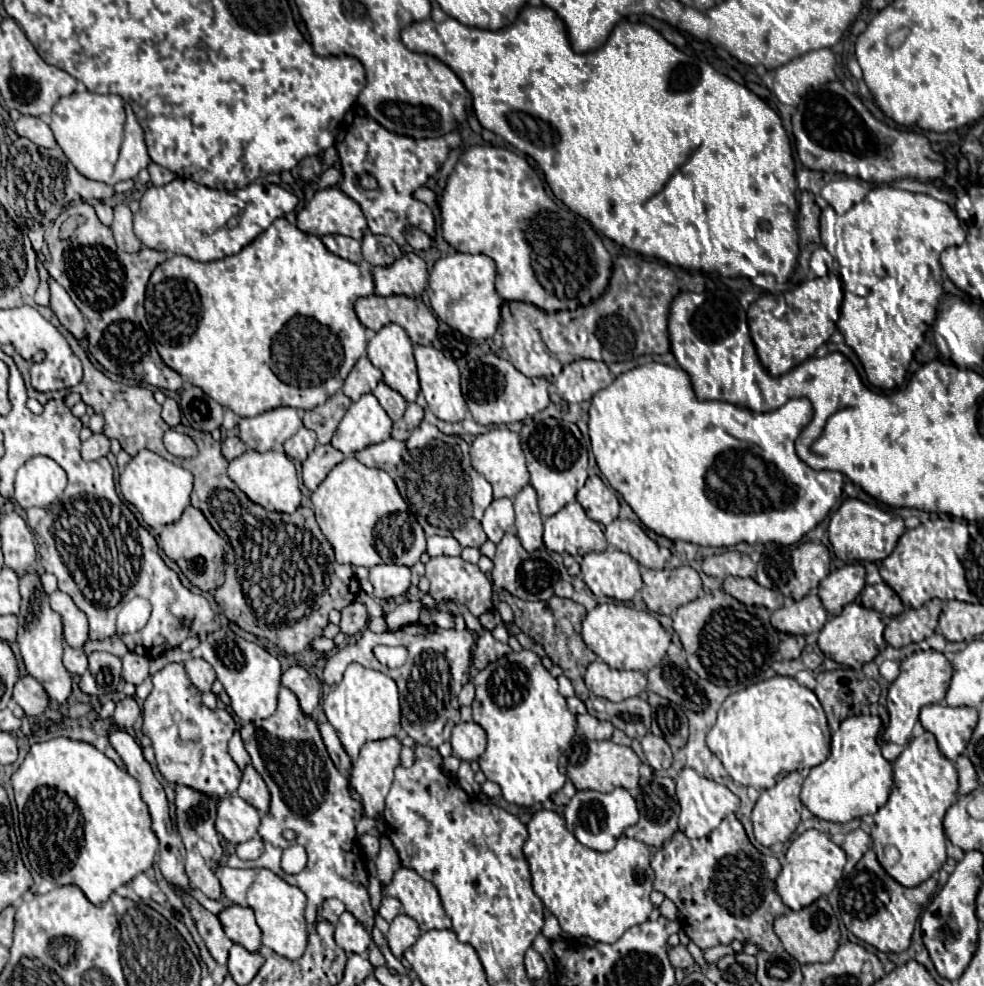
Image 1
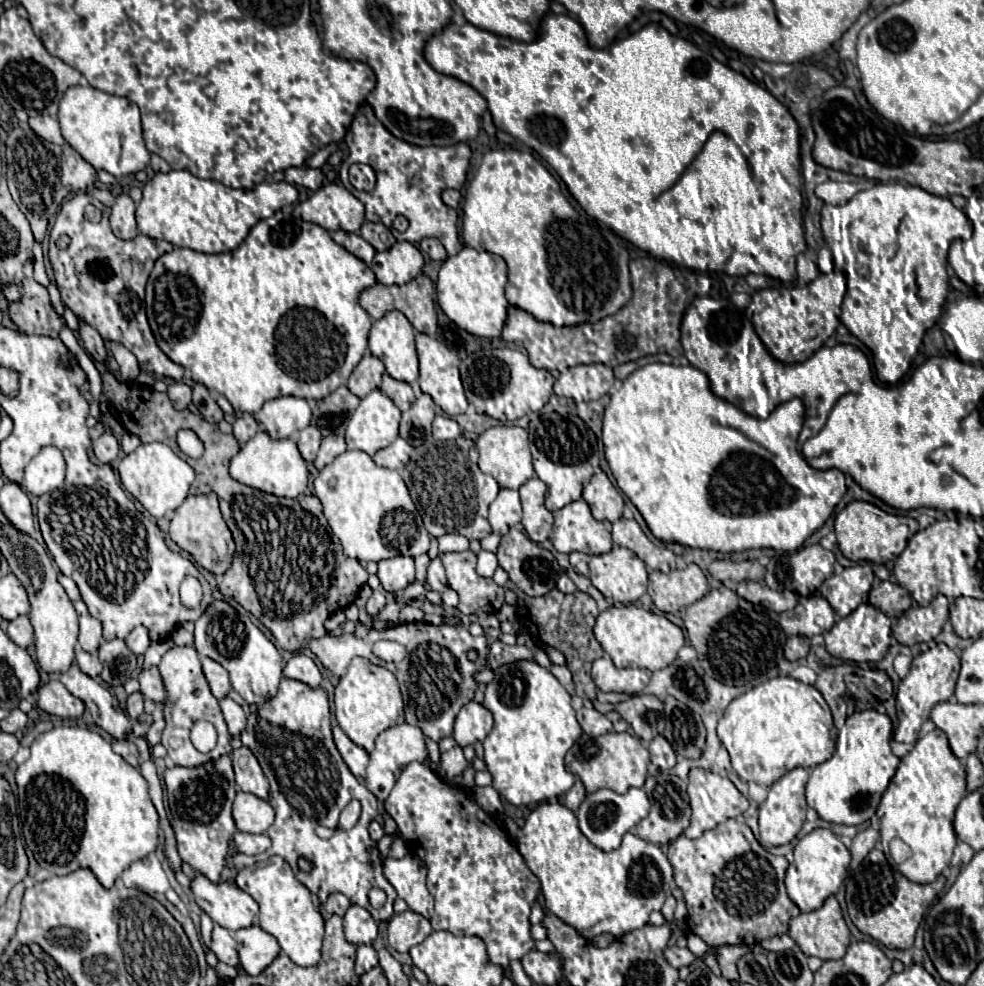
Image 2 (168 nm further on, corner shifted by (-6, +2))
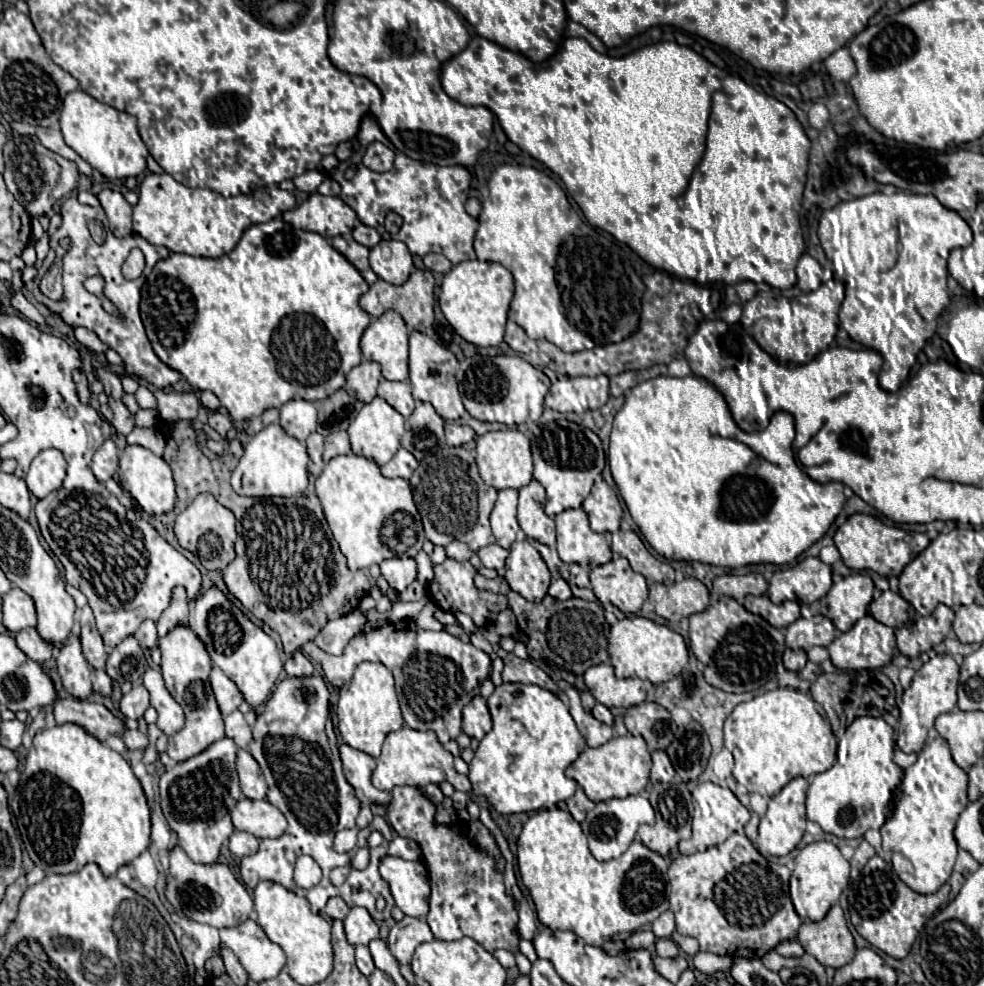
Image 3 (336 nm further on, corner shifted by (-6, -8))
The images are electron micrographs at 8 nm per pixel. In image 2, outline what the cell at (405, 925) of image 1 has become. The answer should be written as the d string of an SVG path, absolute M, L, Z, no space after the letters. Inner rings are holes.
M415 911L397 913L389 919L387 925L389 945L399 953L407 953L413 945L419 945L431 931L433 931L431 923Z

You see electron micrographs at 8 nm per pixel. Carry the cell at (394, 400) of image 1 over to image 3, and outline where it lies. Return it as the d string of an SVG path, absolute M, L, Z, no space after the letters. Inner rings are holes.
M381 379L377 395L383 397L403 417L409 417L413 413L413 409L415 409L415 403L413 403L413 397L411 397L411 385L407 381L395 383L395 381Z

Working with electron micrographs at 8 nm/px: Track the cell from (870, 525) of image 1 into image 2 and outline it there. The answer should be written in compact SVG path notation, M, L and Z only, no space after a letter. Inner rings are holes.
M851 501L843 511L835 515L835 535L839 549L851 561L871 561L885 565L897 559L913 533L919 531L919 523L911 517L889 515L879 507L865 501Z

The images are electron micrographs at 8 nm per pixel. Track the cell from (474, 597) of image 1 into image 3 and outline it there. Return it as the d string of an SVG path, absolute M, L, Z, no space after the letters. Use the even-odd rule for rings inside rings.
M445 559L445 563L435 567L435 577L429 583L429 595L435 601L437 607L445 611L461 611L467 613L477 627L485 627L495 621L497 613L507 607L507 597L501 593L489 593L481 591L475 587L473 577L477 575L475 567L469 561L455 561L455 559Z

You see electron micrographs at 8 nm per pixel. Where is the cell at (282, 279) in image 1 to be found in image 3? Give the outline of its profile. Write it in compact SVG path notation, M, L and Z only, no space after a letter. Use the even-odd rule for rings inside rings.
M279 217L273 221L261 223L261 225L251 225L243 233L241 241L231 251L231 255L223 255L217 259L203 259L203 257L173 253L167 259L159 261L153 267L151 275L147 277L147 283L145 283L143 293L141 293L141 319L143 319L145 331L147 331L147 337L153 345L155 355L165 365L179 371L193 389L213 391L219 397L221 405L229 411L229 415L235 421L245 421L245 419L253 419L253 417L263 415L263 411L267 411L267 409L281 407L283 403L297 399L297 397L301 397L305 401L327 399L329 395L333 395L335 391L339 391L345 385L347 373L361 363L359 341L361 341L363 331L371 323L371 317L359 307L359 297L363 293L367 293L367 289L369 289L369 285L361 277L361 273L339 251L335 251L327 239L323 239L321 235L315 235L311 231L295 229Z

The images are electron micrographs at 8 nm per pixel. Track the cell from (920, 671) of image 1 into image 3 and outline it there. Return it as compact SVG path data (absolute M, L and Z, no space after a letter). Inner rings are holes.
M935 655L931 657L919 671L915 671L911 687L903 693L901 705L899 705L899 739L897 747L905 753L919 753L923 749L923 743L927 739L929 729L933 727L933 721L949 713L957 707L957 683L959 683L959 665L951 655Z

